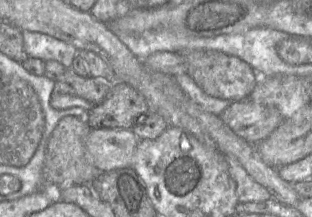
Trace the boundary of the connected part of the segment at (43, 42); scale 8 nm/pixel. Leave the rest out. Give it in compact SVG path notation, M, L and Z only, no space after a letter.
M23 31L23 44L29 57L58 61L66 69L71 68L73 59L79 53L74 45L39 32Z

